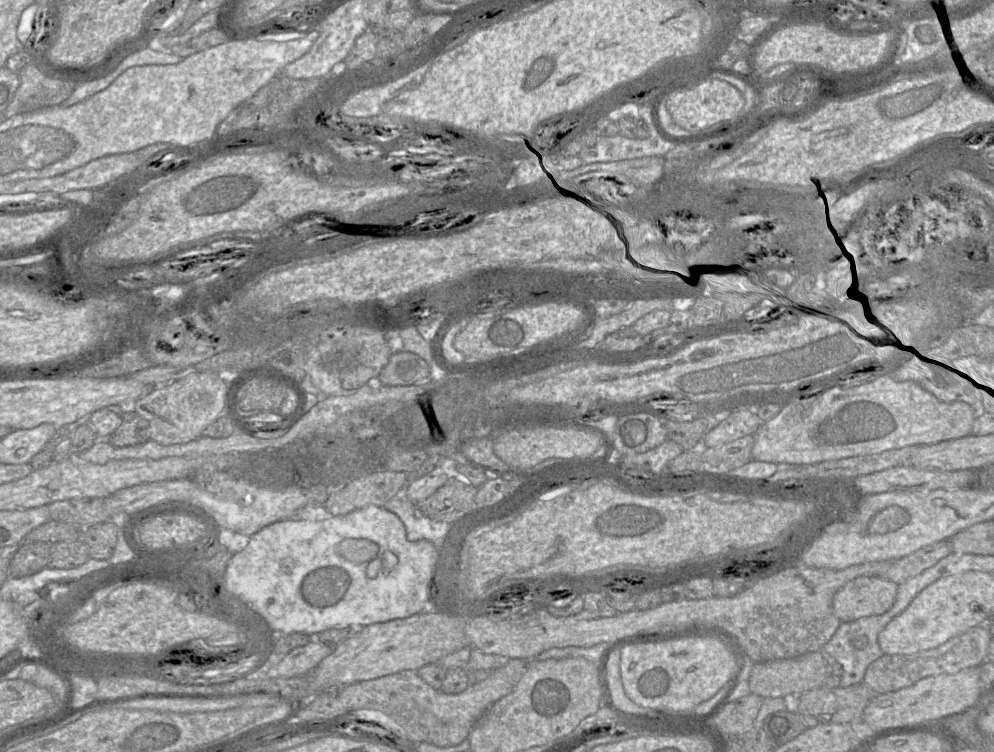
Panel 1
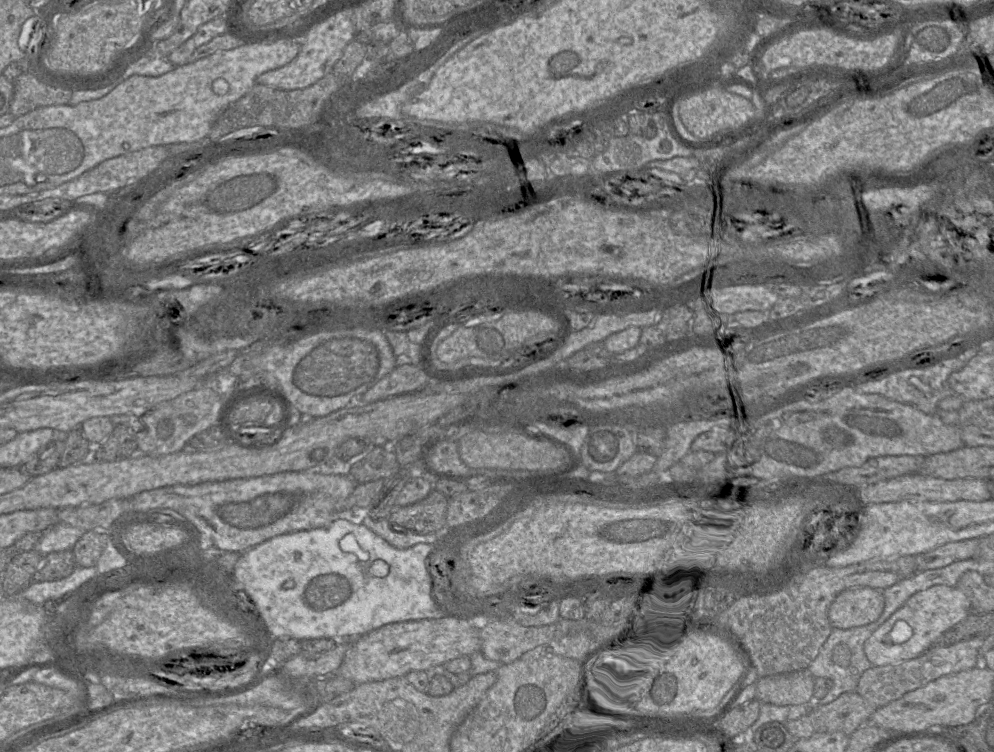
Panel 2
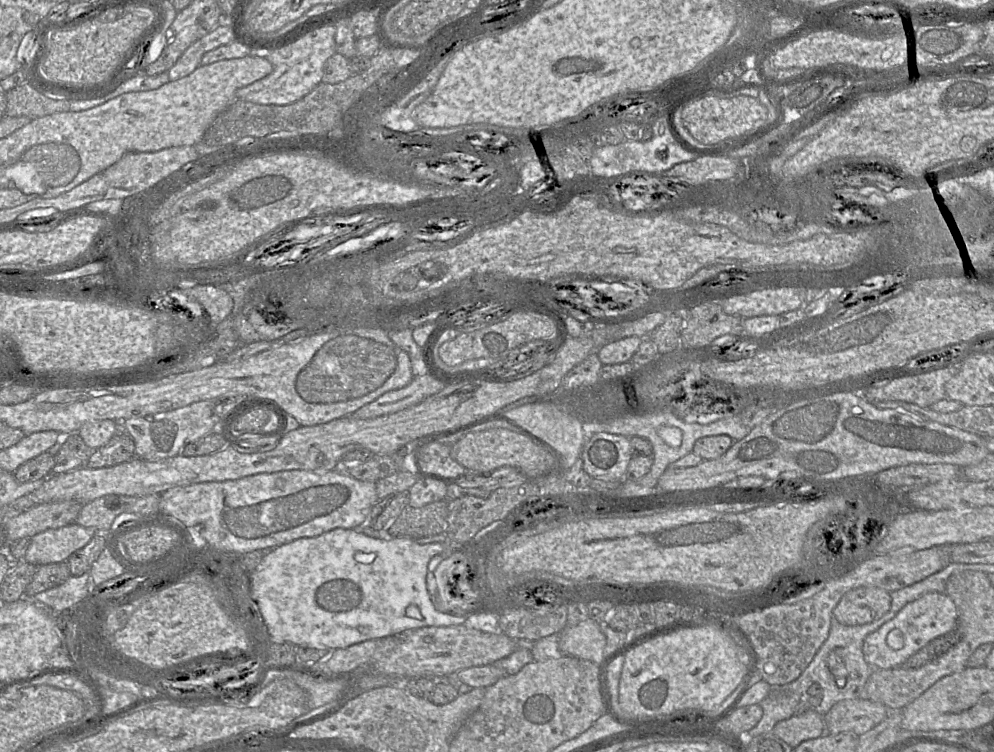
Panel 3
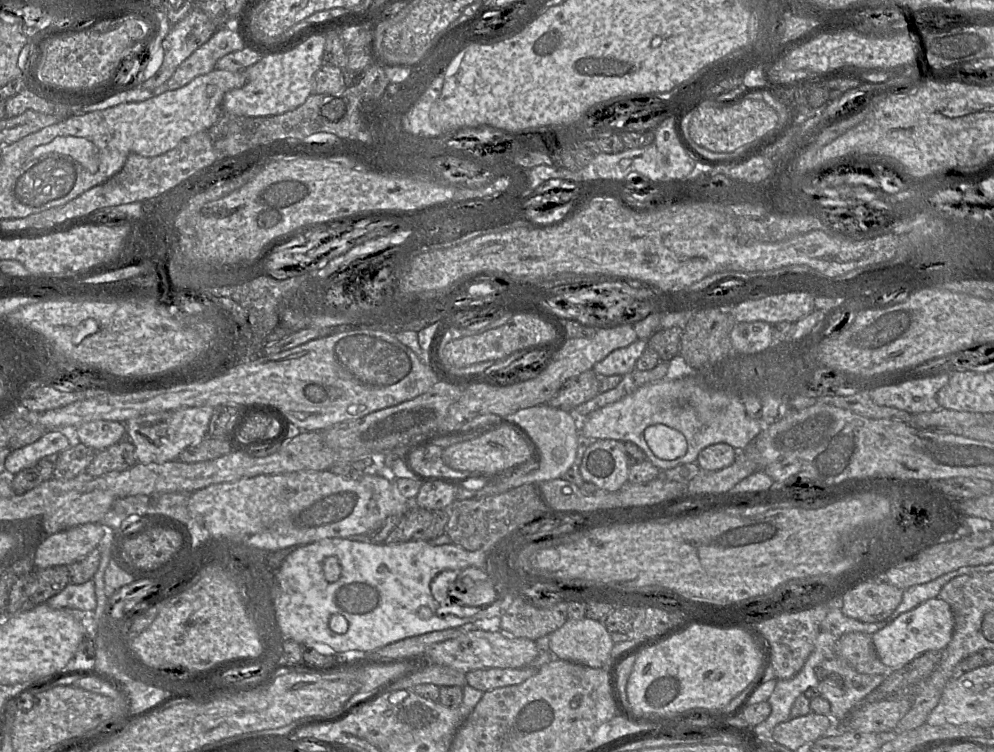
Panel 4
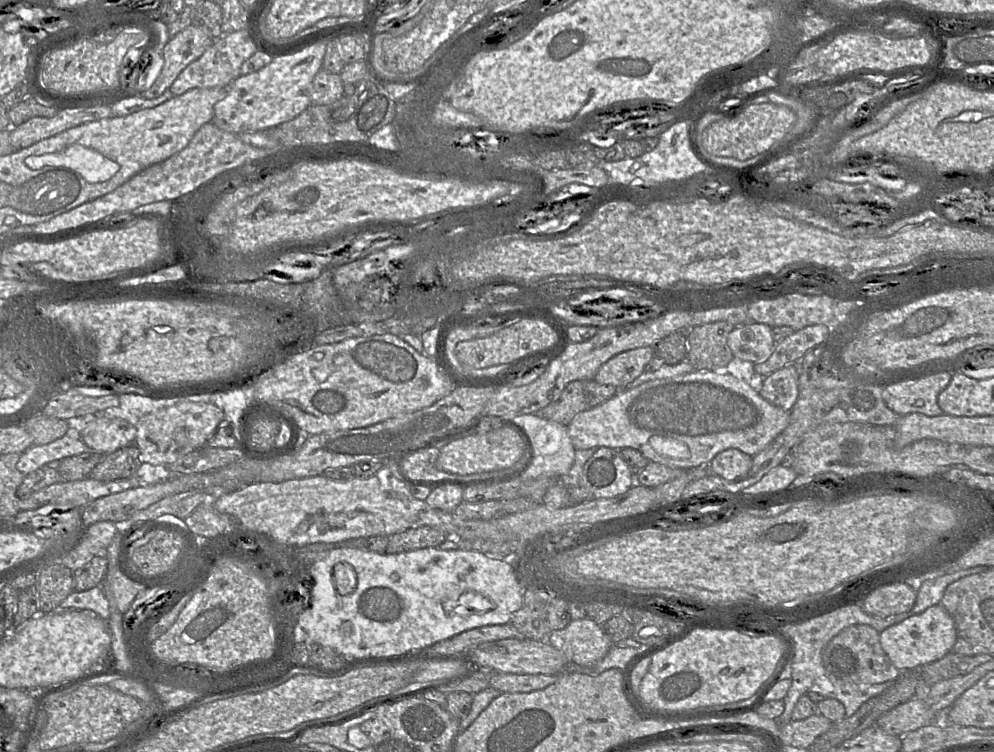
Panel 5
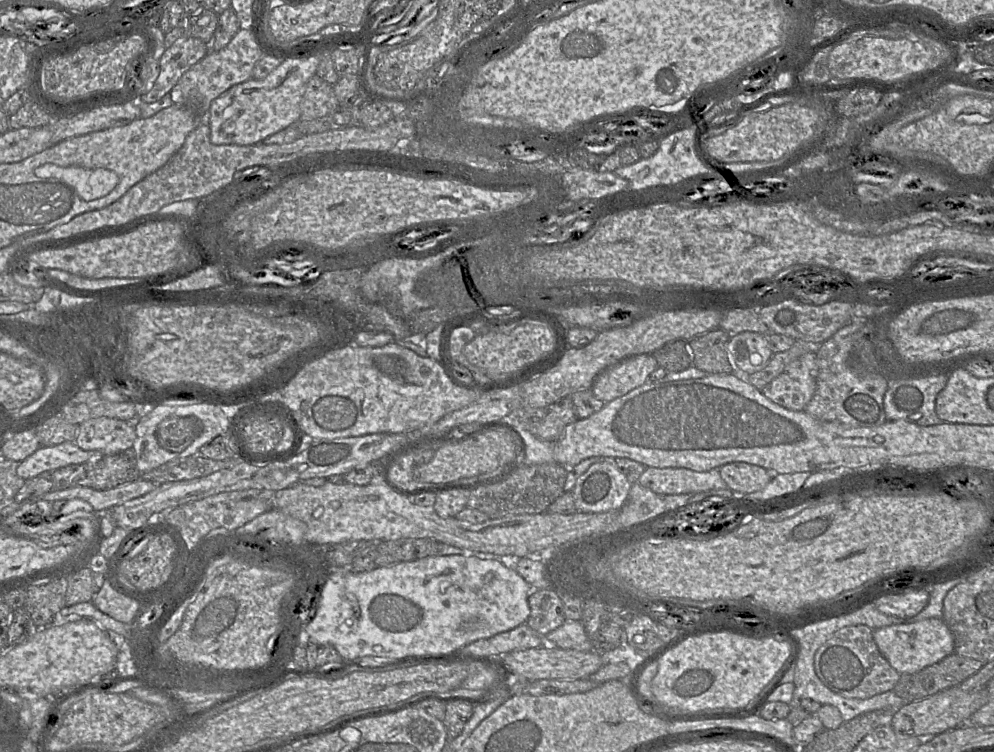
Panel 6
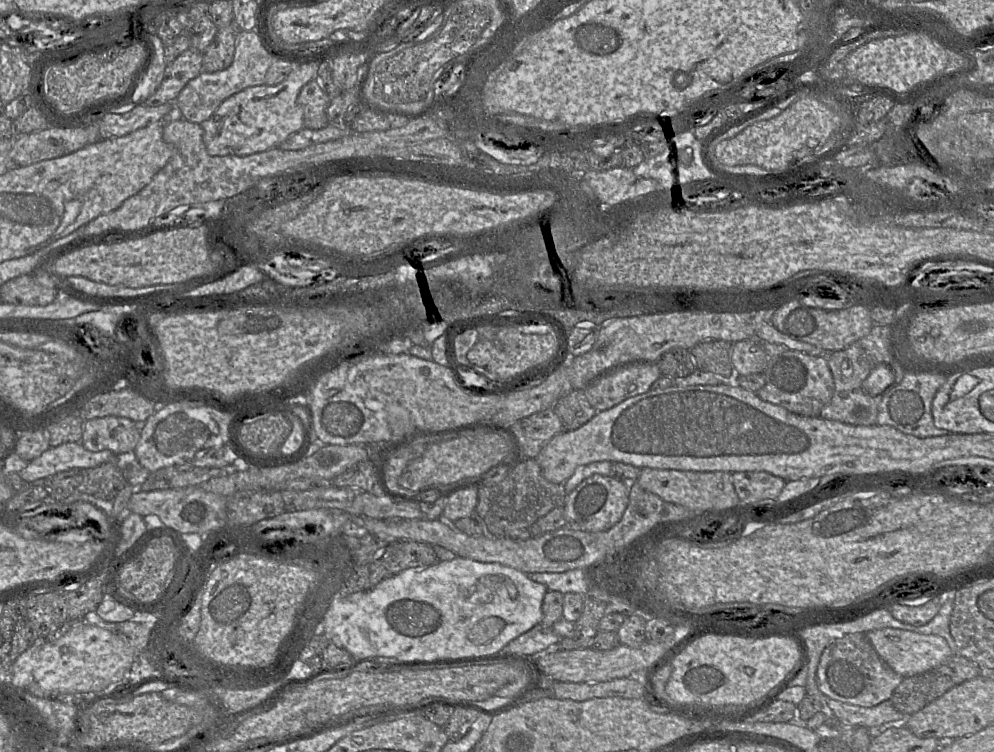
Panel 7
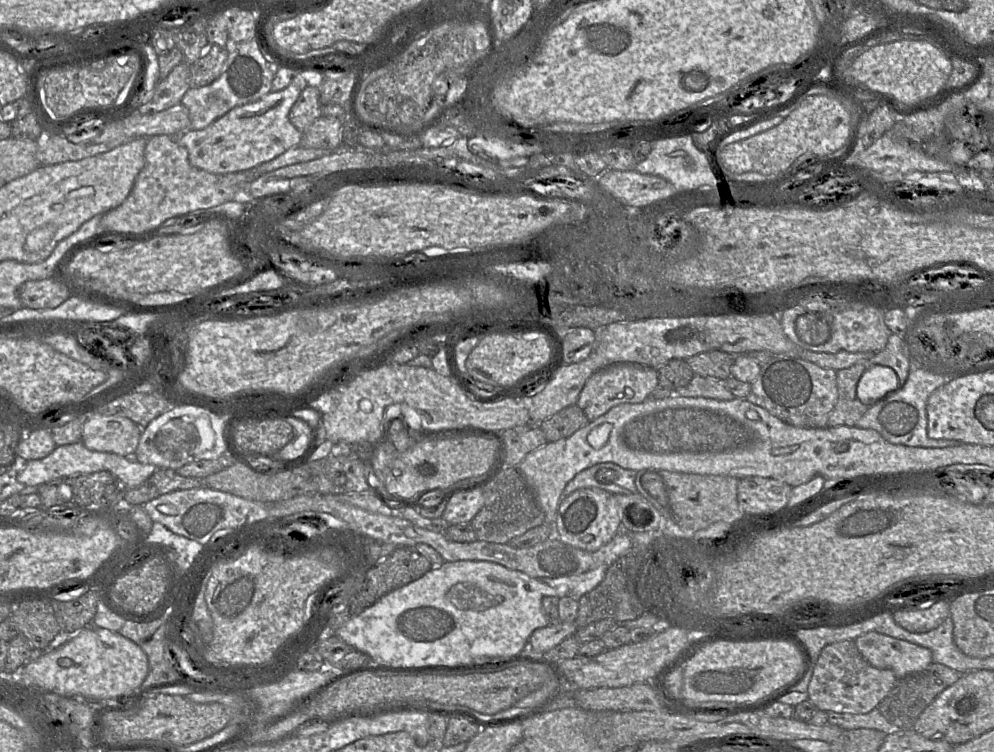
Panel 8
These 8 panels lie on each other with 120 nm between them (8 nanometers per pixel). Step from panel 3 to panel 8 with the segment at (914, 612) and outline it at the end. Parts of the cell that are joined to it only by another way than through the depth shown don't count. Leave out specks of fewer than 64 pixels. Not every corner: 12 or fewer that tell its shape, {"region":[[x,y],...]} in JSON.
{"region":[[875,631],[854,642],[898,680],[933,663],[930,649]]}

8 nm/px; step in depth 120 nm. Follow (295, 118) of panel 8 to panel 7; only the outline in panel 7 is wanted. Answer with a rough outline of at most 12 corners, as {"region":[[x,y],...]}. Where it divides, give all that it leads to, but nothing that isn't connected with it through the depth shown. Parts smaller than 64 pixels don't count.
{"region":[[315,79],[298,103],[305,128],[328,125],[329,97]]}

